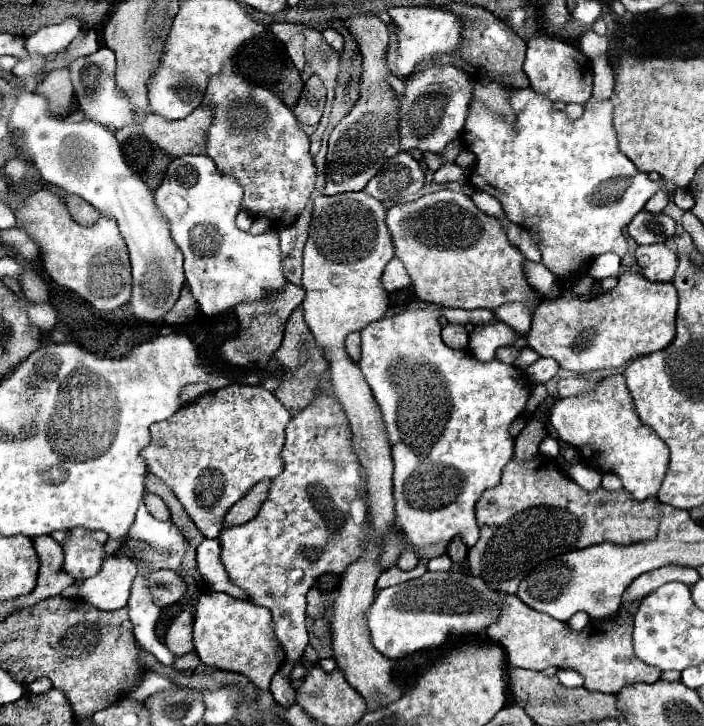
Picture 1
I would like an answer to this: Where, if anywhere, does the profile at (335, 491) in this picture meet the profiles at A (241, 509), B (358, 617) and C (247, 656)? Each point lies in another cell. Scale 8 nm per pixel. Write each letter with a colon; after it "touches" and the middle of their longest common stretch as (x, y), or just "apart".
A: touches (258, 510)
B: touches (356, 560)
C: touches (272, 623)

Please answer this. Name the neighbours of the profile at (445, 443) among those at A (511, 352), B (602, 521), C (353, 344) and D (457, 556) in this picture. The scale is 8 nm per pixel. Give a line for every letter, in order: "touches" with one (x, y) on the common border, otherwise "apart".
A: touches (504, 362)
B: touches (478, 500)
C: touches (360, 347)
D: touches (462, 540)

